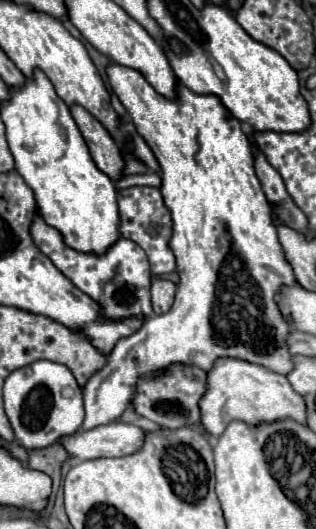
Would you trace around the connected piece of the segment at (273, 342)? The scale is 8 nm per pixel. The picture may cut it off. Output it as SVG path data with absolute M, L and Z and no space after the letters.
M114 62L106 66L106 76L136 126L136 132L146 140L162 166L160 190L174 220L170 248L176 254L180 284L172 308L166 314L146 318L136 332L120 338L106 356L104 368L92 374L86 382L84 430L118 420L134 400L138 380L146 376L162 376L172 364L194 364L202 370L210 370L216 358L234 356L262 364L278 374L288 374L288 370L292 370L292 354L288 352L288 346L284 346L290 326L284 318L280 318L280 314L276 314L272 294L280 290L280 282L296 282L296 278L288 262L284 262L284 252L278 242L276 228L272 226L272 210L254 172L252 146L248 136L242 132L240 122L228 112L216 94L196 94L178 82L176 98L170 100L158 94L142 72Z

